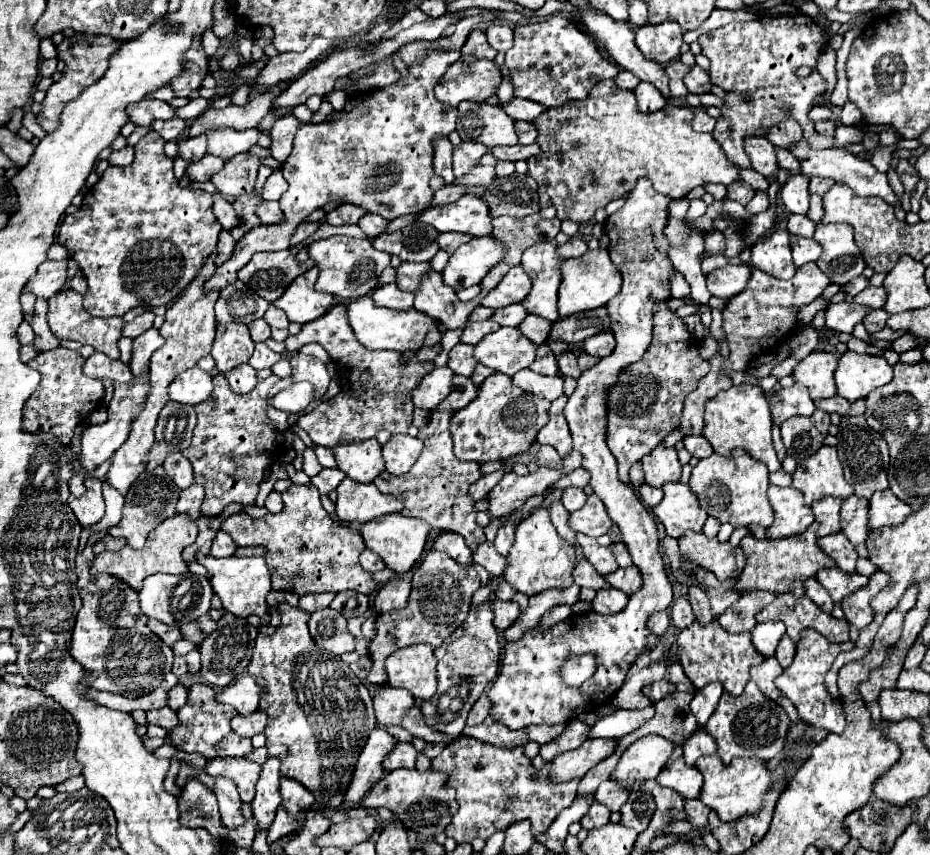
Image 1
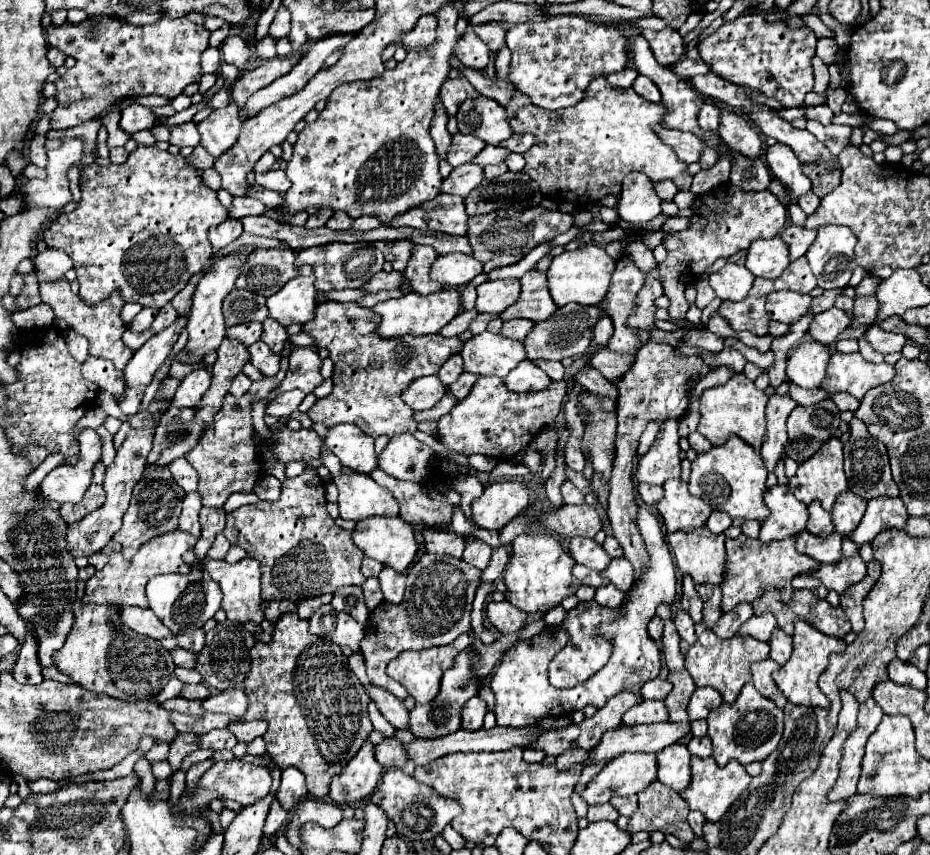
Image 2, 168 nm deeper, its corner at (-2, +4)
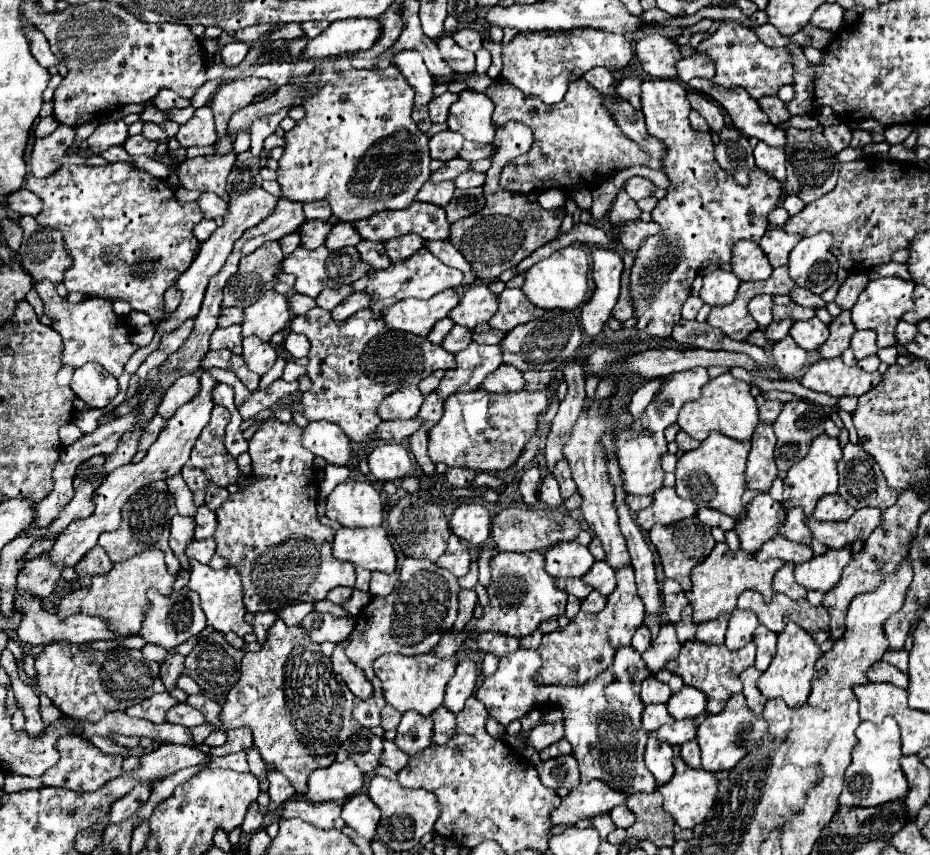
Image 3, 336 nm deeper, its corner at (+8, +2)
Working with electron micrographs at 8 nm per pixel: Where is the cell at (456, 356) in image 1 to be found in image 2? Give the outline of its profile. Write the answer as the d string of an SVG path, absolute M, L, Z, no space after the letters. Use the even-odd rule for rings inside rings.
M454 354L448 358L448 362L438 370L438 380L444 384L444 386L450 386L454 380L458 380L458 376L462 374L462 358L460 354Z

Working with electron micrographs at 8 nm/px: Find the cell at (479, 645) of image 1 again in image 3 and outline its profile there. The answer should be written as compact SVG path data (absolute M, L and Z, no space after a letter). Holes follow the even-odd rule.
M404 712L396 730L396 746L408 754L418 754L432 744L432 716Z

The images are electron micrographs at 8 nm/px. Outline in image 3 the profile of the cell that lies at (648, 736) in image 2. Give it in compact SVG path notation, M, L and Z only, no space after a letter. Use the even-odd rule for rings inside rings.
M680 720L680 722L668 724L668 726L660 726L658 730L650 732L650 734L656 734L656 738L660 742L680 746L680 744L696 738L696 724L694 724L694 720Z

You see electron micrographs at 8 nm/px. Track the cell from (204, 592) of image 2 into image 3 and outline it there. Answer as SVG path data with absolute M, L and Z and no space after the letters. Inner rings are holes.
M188 588L174 590L172 596L164 596L164 594L152 590L152 592L148 592L148 600L150 600L150 606L144 614L144 624L142 624L140 636L150 644L158 644L166 650L172 650L178 644L186 642L192 634L200 634L206 626L204 612L200 608L200 600L198 600L196 592L192 592Z

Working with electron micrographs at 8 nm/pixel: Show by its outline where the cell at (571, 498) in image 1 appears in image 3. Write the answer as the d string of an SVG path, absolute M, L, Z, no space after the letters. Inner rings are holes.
M546 474L544 480L542 480L542 486L540 486L540 500L548 506L562 506L562 494L560 494L560 486L556 482L556 478L552 474Z

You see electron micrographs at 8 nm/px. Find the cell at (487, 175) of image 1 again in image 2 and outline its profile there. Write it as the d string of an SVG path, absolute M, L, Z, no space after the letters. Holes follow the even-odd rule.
M462 164L458 168L454 168L450 172L450 176L442 182L442 192L446 194L458 194L462 198L466 198L474 186L478 186L478 182L482 182L482 168L474 166L474 164Z

